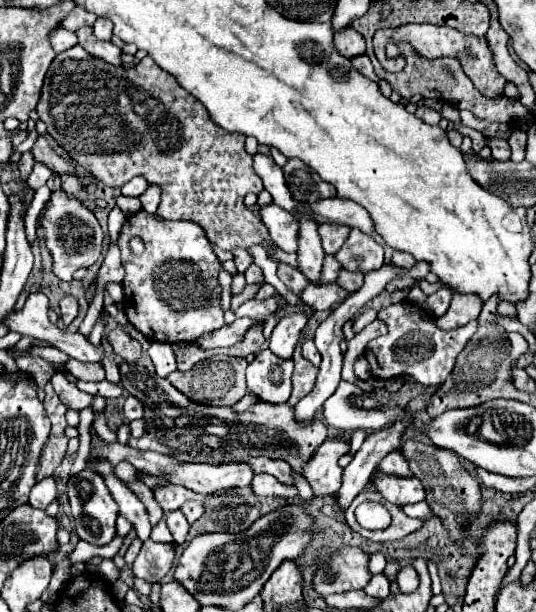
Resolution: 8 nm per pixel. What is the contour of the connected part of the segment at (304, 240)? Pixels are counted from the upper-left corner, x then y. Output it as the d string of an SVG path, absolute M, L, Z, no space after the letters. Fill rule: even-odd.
M297 215L299 223L301 223L301 231L299 231L299 267L303 271L303 275L313 283L313 285L323 285L321 283L321 267L323 267L323 247L321 247L321 239L317 233L317 223L311 219L305 219L301 215Z

